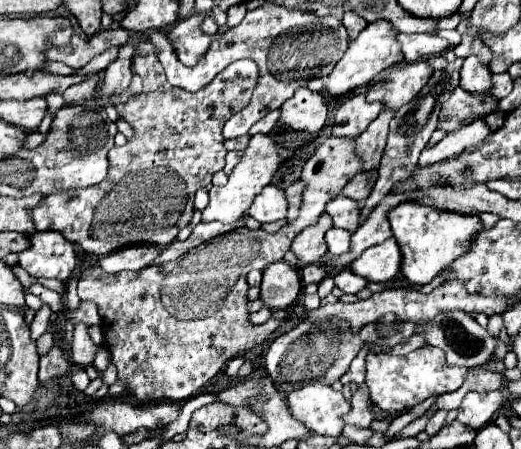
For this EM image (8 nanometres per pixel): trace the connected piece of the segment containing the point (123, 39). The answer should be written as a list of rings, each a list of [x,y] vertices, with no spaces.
[[[126,28],[102,30],[102,32],[98,32],[96,36],[90,36],[90,38],[82,38],[82,36],[74,34],[72,42],[70,42],[72,52],[62,52],[58,48],[48,48],[48,50],[44,50],[44,56],[46,56],[46,60],[58,60],[58,62],[66,62],[72,68],[82,68],[96,54],[104,52],[110,46],[126,44],[128,40],[130,40],[130,32]]]

